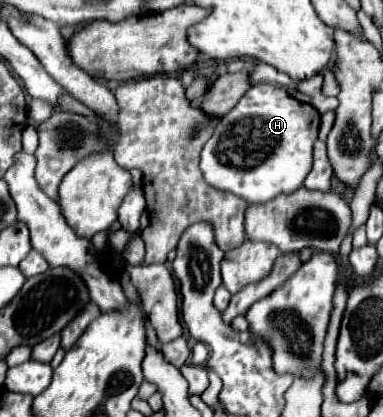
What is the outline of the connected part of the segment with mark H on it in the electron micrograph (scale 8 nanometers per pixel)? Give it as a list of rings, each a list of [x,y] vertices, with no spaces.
[[[254,84],[242,100],[222,118],[214,136],[204,144],[200,156],[200,168],[204,178],[214,188],[224,192],[232,192],[244,198],[248,204],[266,204],[268,200],[276,198],[278,194],[290,194],[298,190],[312,168],[312,148],[318,140],[318,124],[320,114],[306,102],[292,98],[286,88],[278,88],[272,84]]]

